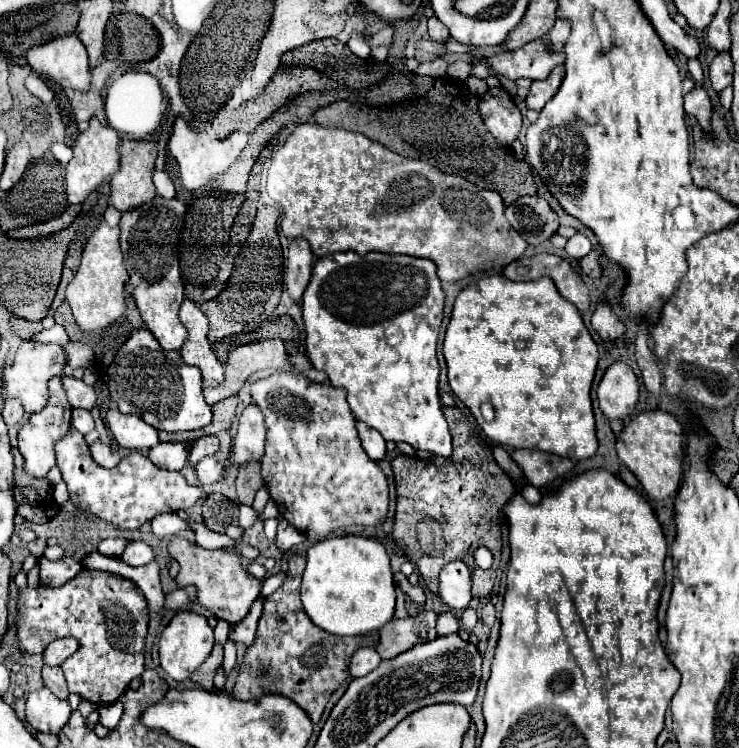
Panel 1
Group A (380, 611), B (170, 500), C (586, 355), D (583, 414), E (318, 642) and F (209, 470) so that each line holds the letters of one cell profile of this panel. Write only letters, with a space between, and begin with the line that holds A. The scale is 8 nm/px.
A
B
C D
E
F

